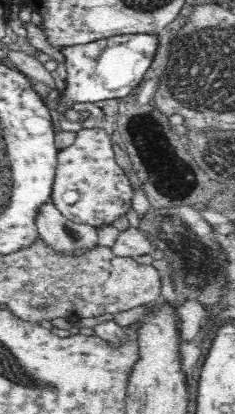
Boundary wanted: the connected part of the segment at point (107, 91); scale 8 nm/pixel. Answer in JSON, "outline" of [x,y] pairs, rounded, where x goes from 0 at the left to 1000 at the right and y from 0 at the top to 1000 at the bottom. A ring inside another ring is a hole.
{"outline":[[[621,80],[468,87],[374,106],[272,111],[255,126],[277,135],[285,186],[238,266],[272,275],[315,251],[519,237],[553,227],[638,164],[668,116],[668,82]]]}

